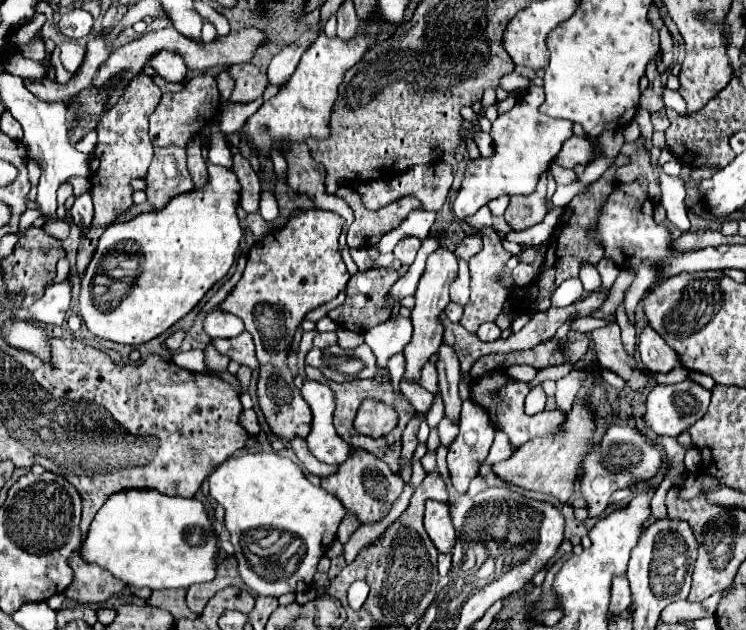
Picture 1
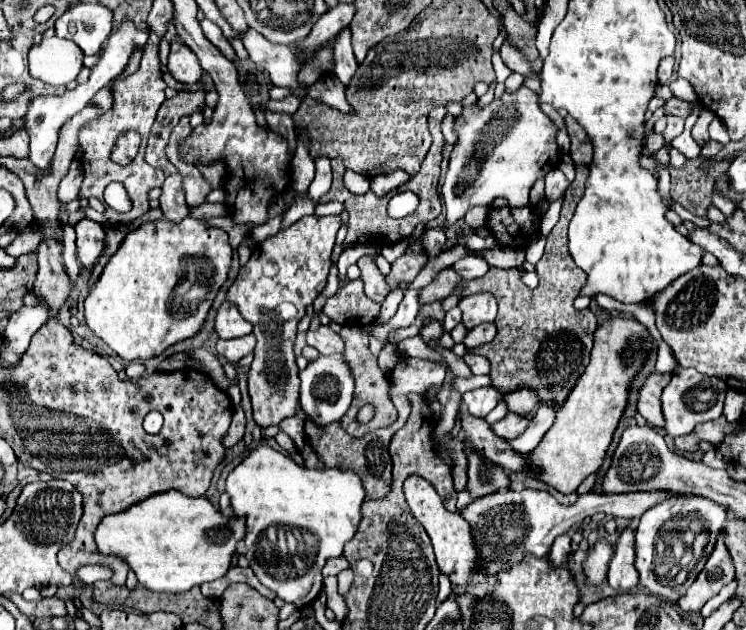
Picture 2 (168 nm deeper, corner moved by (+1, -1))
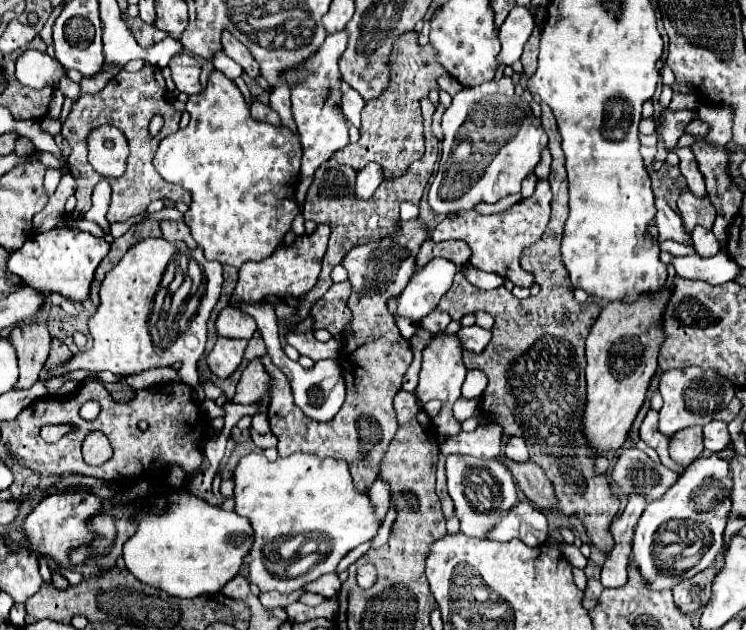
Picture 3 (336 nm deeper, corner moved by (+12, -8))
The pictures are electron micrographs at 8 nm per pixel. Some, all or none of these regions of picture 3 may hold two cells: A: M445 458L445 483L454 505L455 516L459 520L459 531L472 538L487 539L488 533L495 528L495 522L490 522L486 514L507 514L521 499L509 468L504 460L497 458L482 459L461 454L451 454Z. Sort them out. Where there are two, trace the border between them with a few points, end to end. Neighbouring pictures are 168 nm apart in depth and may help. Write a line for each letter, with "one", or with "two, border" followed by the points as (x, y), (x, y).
A: one

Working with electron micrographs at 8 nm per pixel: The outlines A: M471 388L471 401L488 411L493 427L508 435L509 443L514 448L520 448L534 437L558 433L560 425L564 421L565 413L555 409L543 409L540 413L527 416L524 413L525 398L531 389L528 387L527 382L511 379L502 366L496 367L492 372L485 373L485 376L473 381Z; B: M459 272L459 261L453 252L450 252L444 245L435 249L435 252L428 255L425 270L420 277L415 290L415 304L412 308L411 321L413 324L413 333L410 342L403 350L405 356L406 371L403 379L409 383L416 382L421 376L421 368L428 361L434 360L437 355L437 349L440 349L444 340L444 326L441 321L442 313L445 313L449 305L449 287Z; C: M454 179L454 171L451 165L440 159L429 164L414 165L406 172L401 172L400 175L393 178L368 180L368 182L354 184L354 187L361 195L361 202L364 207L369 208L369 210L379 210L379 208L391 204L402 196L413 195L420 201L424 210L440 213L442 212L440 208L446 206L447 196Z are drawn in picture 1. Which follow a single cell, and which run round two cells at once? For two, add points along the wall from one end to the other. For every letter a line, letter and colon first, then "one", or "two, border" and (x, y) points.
A: one
B: one
C: one

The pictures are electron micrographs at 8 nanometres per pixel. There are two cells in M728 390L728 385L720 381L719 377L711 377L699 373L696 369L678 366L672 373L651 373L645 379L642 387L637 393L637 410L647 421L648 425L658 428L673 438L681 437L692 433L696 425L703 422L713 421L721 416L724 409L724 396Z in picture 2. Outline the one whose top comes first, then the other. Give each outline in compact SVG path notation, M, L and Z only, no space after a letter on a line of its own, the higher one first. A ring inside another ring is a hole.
M678 366L672 372L671 382L668 382L660 394L660 406L664 418L664 427L661 430L676 438L692 433L696 425L718 419L724 409L724 396L727 390L728 385L720 381L719 377L711 377L699 373L696 369Z
M651 373L637 393L637 410L650 427L658 429L664 427L660 394L671 379L672 373Z

